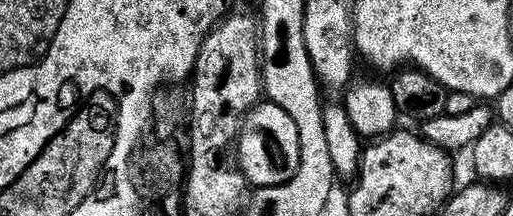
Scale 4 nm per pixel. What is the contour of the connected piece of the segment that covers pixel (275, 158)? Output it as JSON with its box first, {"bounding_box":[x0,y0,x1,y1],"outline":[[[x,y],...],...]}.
{"bounding_box":[236,104,300,188],"outline":[[[273,104],[262,105],[254,105],[250,113],[245,115],[240,137],[236,142],[239,162],[237,162],[237,165],[240,167],[247,183],[254,188],[259,186],[279,186],[288,180],[292,180],[292,176],[296,176],[300,164],[300,136],[296,133],[296,123],[293,122],[292,116],[288,116],[288,112],[284,112],[284,108],[279,106]]]}

